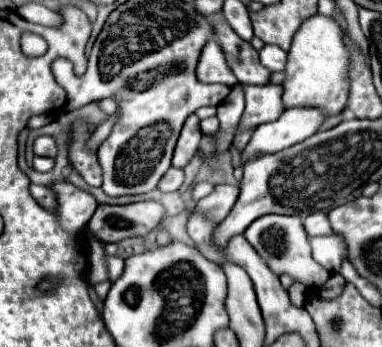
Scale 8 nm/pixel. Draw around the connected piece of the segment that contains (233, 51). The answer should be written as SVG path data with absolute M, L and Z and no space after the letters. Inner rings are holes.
M214 19L212 21L214 37L224 51L226 63L232 69L234 77L242 85L266 85L270 79L270 71L260 63L258 51L244 39L240 39L226 23Z

